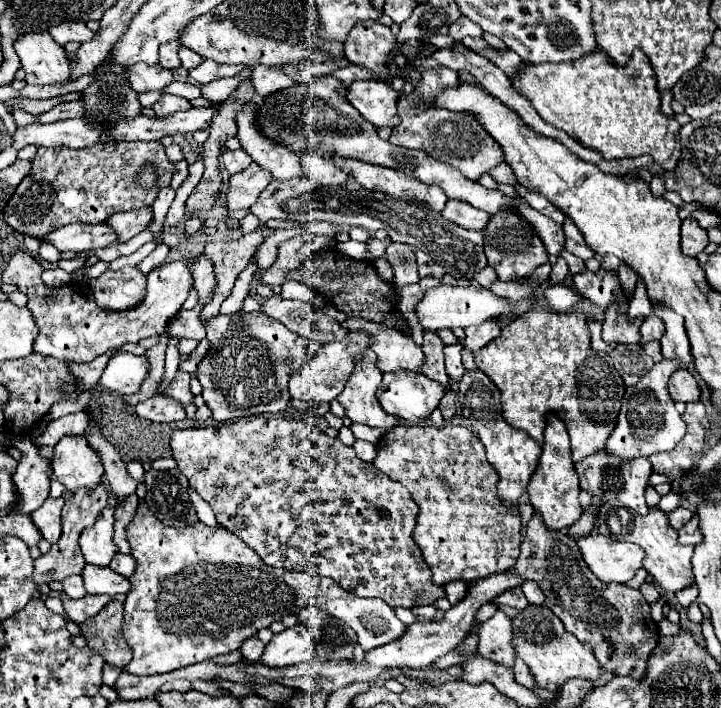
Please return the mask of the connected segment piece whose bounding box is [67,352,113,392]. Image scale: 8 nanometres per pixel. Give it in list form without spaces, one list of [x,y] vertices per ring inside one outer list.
[[[107,352],[103,356],[97,356],[97,360],[91,360],[85,364],[67,364],[67,370],[79,392],[91,390],[97,384],[97,380],[101,378],[101,372],[105,370],[105,364],[109,362],[111,356],[113,356],[113,352]]]

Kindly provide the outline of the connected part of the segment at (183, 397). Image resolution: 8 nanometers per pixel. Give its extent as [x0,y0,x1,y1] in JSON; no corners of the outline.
[165,370,193,406]

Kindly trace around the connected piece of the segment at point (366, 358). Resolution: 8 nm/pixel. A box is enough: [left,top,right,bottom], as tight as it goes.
[337,348,399,430]

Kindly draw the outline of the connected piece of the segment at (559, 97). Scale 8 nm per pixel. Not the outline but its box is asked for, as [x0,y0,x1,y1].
[511,50,679,170]

